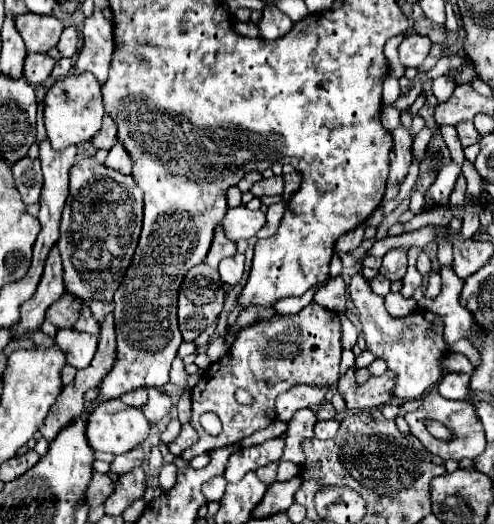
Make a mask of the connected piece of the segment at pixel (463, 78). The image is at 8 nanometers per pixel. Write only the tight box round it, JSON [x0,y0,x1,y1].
[449,61,477,85]

